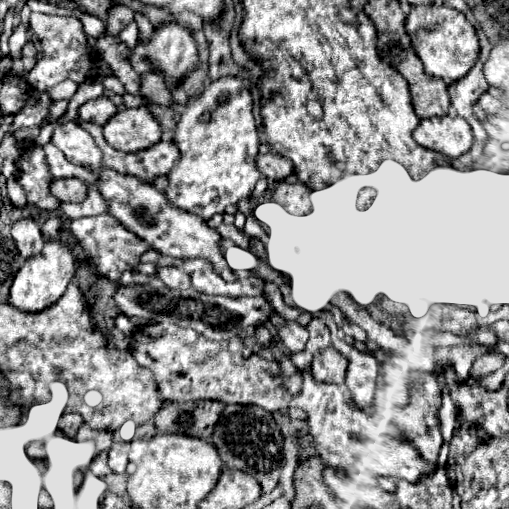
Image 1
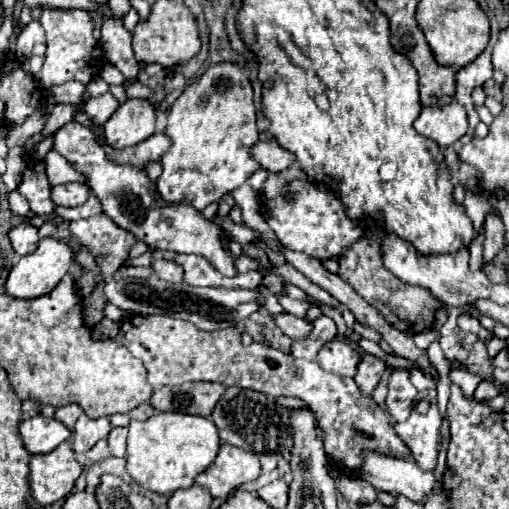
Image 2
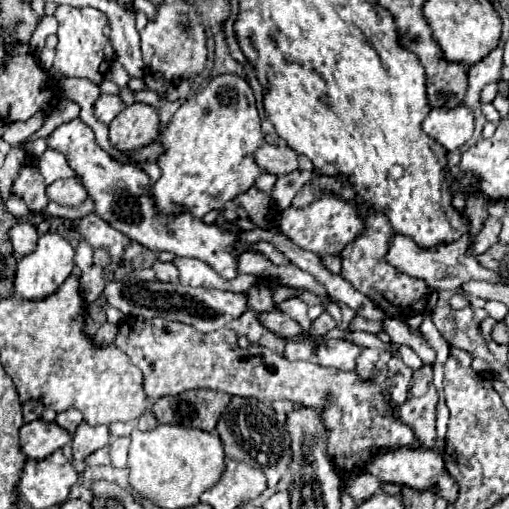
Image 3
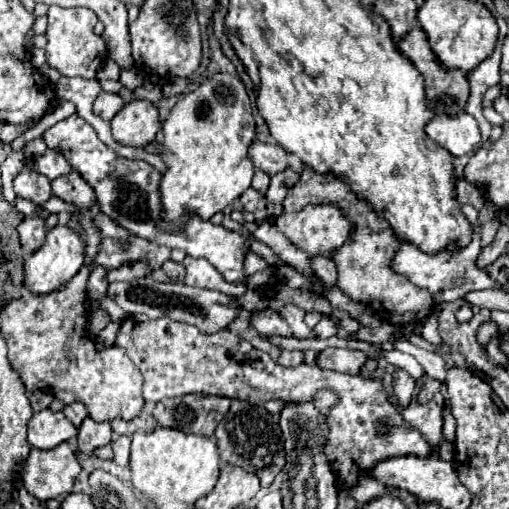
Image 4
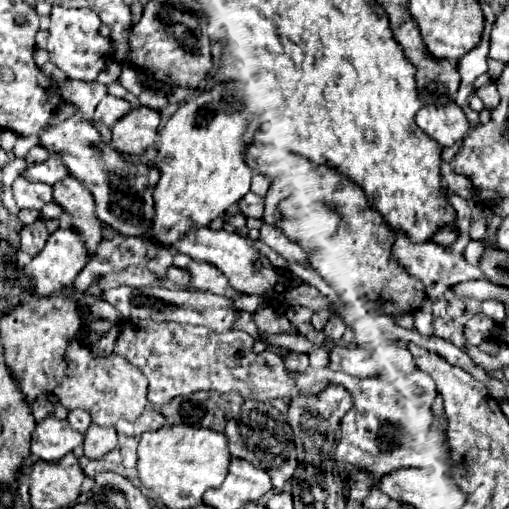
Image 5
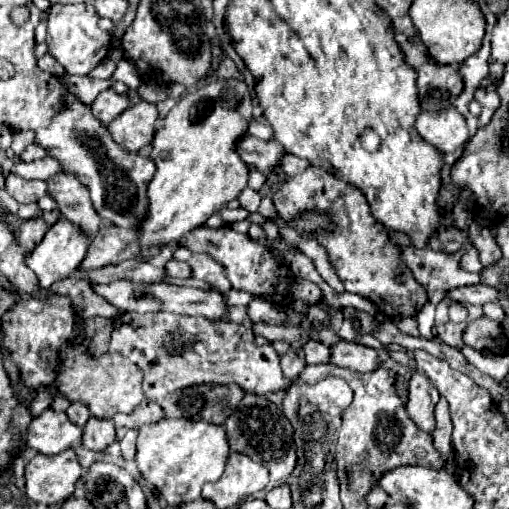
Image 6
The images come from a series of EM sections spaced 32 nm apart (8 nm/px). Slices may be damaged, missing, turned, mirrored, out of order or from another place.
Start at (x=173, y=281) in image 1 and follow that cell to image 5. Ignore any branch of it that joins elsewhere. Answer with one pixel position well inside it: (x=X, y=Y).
(x=178, y=276)

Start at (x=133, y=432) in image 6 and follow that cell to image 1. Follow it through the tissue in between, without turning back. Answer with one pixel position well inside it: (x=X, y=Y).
(x=118, y=455)

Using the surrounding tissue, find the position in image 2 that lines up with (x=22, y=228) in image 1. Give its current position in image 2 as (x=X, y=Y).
(x=21, y=231)

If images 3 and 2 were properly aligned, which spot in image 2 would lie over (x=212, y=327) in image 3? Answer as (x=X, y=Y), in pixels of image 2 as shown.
(x=218, y=324)

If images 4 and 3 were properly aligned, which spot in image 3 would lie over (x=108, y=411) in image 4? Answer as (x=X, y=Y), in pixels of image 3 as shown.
(x=106, y=413)

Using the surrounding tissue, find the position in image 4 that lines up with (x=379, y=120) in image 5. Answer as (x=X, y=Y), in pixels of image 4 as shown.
(x=384, y=131)

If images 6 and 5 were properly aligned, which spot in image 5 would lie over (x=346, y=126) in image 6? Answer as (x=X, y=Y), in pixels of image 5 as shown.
(x=344, y=120)

